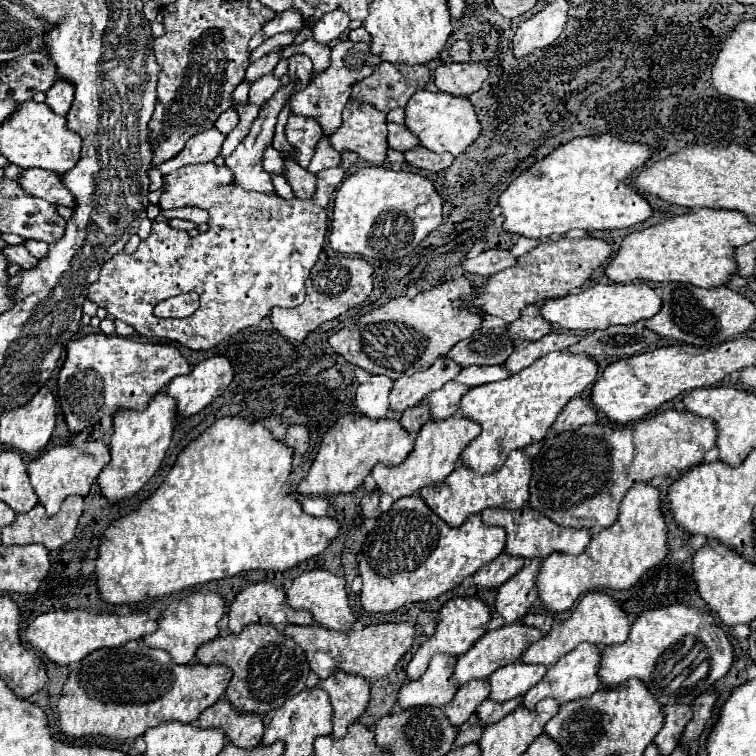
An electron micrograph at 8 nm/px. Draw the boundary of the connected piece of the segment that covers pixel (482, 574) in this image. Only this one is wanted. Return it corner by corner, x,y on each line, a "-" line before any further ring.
501,553
497,559
493,559
491,563
483,565
481,569
477,569
473,573
473,581
477,587
483,589
497,589
501,587
509,577
513,577
521,567
525,565
525,559
521,557
511,557

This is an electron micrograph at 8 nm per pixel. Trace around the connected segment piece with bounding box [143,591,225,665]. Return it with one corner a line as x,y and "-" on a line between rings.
199,591
199,593
193,593
191,599
181,599
181,601
171,603
159,617
157,631
151,635
145,635
143,641
149,647
167,651
175,663
185,665
195,657
195,651
201,643
207,643
217,637
217,633
219,633
217,621
223,615
225,615
225,601
217,593
209,593
209,591
201,593

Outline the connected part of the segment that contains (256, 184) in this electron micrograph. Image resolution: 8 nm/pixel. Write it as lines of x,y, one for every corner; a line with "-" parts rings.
289,83
287,87
283,87
283,89
279,89
267,103
263,103
263,107
261,107
261,111
259,111
259,117
253,121
253,125
251,125
251,133
241,141
241,145
225,159
225,165
233,171
233,175
235,175
235,183
237,185
241,185
243,189
247,189
247,191
257,191
257,193
271,193
271,191
275,191
273,189
273,183
271,183
271,175
261,167
261,155
263,155
263,149
267,147
267,145
271,145
271,141
273,141
273,133
275,133
275,123
277,123
277,115
279,115
279,111
281,111
281,107
285,105
285,101
287,101
287,97
289,97
289,93
293,91
293,83

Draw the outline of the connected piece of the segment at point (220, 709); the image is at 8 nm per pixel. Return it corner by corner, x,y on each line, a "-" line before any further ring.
219,699
215,705
205,709
197,723
203,729
223,729
227,741
241,749
253,749
263,737
261,717
255,713
237,713
225,699

